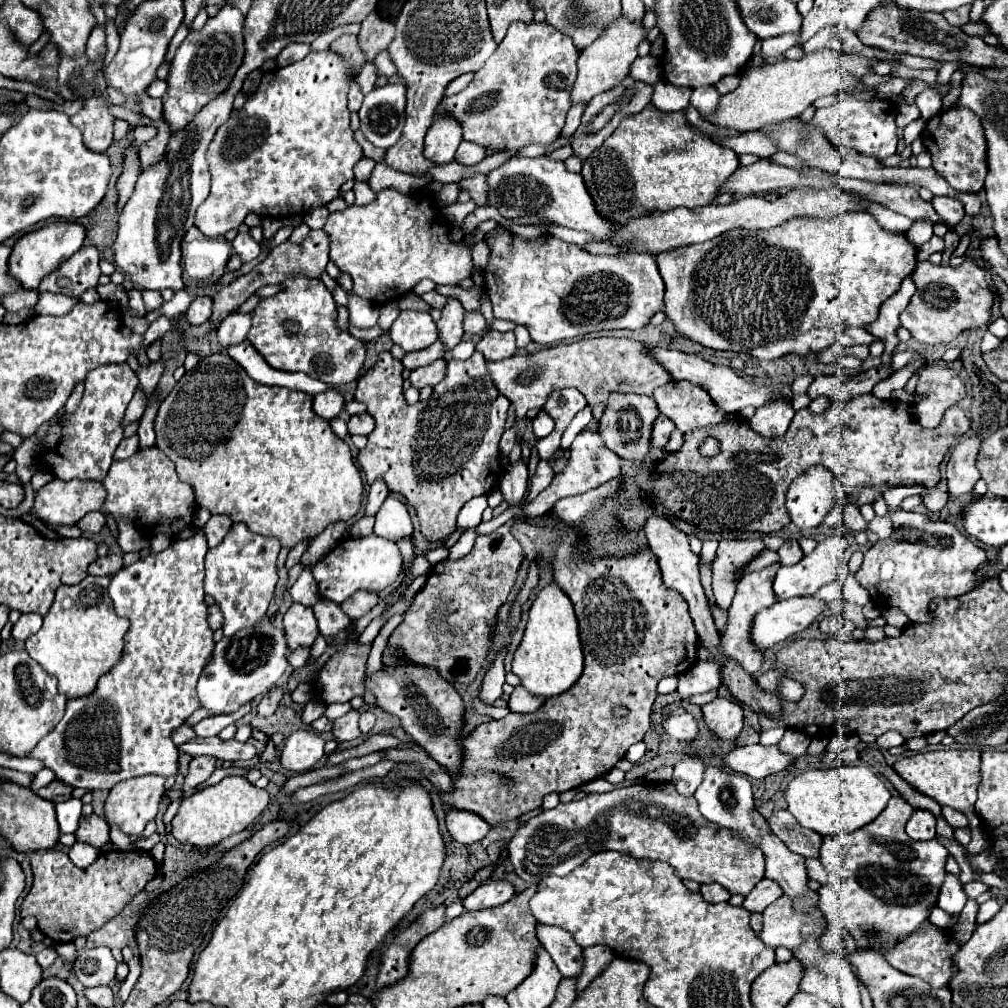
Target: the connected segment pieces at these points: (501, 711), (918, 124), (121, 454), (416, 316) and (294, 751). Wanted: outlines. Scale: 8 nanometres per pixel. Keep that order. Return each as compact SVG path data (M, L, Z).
M479 701L475 703L475 709L479 711L479 714L489 715L494 720L500 720L504 718L510 712L508 707L498 708L495 706L487 706L484 703L479 703Z
M919 119L919 121L913 121L907 125L907 129L903 131L903 139L905 139L905 145L911 145L915 139L921 137L921 131L925 127L925 121Z
M133 435L133 437L129 437L129 439L123 439L123 441L119 443L117 451L115 451L115 461L121 461L121 459L131 457L133 453L137 453L137 449L139 449L139 439L137 439L137 435Z
M401 311L393 321L391 339L403 351L421 351L437 341L437 327L429 313L423 311Z
M299 729L285 739L281 749L281 765L285 769L305 773L323 757L323 737L311 729Z

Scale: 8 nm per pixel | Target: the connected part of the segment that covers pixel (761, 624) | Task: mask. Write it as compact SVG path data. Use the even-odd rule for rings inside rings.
M795 597L795 599L777 601L773 607L763 609L763 611L759 611L759 613L755 615L751 637L755 639L755 645L757 645L757 647L769 649L769 647L773 647L775 643L785 641L785 639L793 637L795 633L807 629L813 621L817 621L819 617L823 617L827 611L831 613L831 607L829 607L825 601L815 599L815 597Z

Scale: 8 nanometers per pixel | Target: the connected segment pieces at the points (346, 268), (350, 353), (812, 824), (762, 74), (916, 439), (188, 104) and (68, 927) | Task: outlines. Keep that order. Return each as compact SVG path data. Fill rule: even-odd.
M385 189L377 193L377 199L365 207L353 205L341 213L331 213L323 229L329 235L329 259L339 267L339 271L351 275L353 293L377 305L383 305L393 297L409 293L425 277L435 281L437 285L455 285L457 281L469 277L473 269L471 247L449 241L451 225L447 223L443 213L433 205L431 195L427 193L401 195L395 189Z
M305 275L299 277L287 277L285 279L287 289L263 299L255 307L253 325L247 335L251 345L263 355L263 359L279 371L301 371L307 373L313 379L319 379L331 387L341 387L357 379L359 369L365 361L365 345L351 337L347 331L337 327L337 305L333 301L333 295L327 291L327 287L321 283L321 279L307 279Z
M841 765L835 769L813 769L797 775L785 791L789 813L819 835L845 835L871 823L891 799L883 781L865 765Z
M819 49L815 53L807 53L799 61L783 59L783 61L769 63L765 67L747 69L741 77L741 85L735 91L721 95L717 111L703 119L717 127L735 129L741 133L763 129L801 115L819 97L835 95L841 87L859 85L861 83L859 77L873 73L875 63L877 63L875 59L845 55L833 49Z
M861 395L845 405L831 405L825 413L813 415L809 409L801 409L795 413L791 427L783 437L777 439L763 439L757 433L753 433L751 427L747 427L747 421L737 417L727 423L719 423L701 431L693 431L685 435L685 445L679 453L671 453L665 457L655 471L655 493L657 503L649 501L633 501L627 505L621 513L621 525L633 529L643 527L649 513L665 515L671 511L673 515L689 521L697 529L721 533L721 531L759 531L759 533L773 533L781 531L785 525L791 523L789 511L785 507L785 493L793 479L803 475L813 465L823 465L843 483L847 493L859 491L863 487L873 487L877 491L885 491L889 487L897 485L923 485L925 489L931 489L939 483L939 465L947 451L953 447L955 439L961 437L971 429L971 421L965 415L961 407L951 407L945 413L943 423L937 429L925 429L921 427L915 417L911 415L911 405L907 403L895 403L895 401L881 401L873 395ZM705 437L715 437L721 443L721 451L715 457L703 457L699 455L699 443Z
M221 7L221 11L213 19L207 19L203 29L191 31L187 39L179 45L167 77L167 95L163 95L161 99L163 121L171 127L171 133L183 131L211 99L227 91L245 55L243 23L245 17L237 7Z
M49 849L35 851L31 855L31 867L35 881L21 903L21 917L37 917L39 931L57 943L71 941L69 937L89 935L111 921L135 895L145 891L145 885L157 875L155 859L145 851L105 851L91 867L79 869L67 853Z

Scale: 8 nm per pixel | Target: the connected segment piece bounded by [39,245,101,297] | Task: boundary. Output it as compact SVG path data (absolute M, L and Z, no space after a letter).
M83 245L71 259L67 259L55 273L47 275L39 291L63 293L69 297L79 297L83 291L97 287L101 277L99 271L99 251L93 245Z

